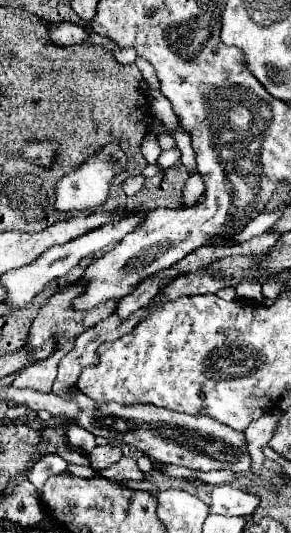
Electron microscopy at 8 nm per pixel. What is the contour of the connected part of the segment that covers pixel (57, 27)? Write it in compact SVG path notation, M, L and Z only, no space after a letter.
M63 21L63 23L47 23L49 31L49 41L55 45L81 45L83 39L87 37L85 29L81 25Z

